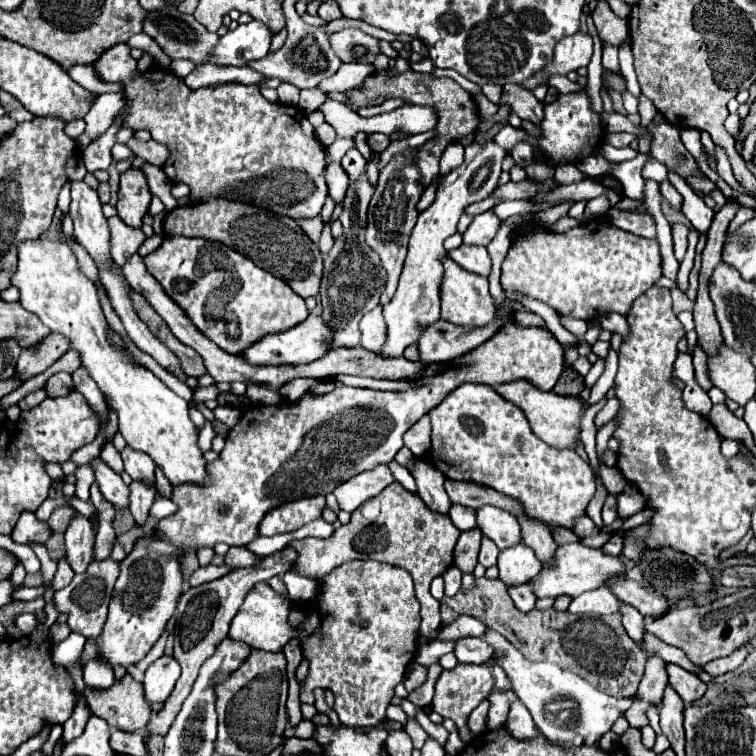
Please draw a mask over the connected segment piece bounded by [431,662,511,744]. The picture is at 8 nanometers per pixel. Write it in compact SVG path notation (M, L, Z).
M487 662L483 666L473 666L473 664L457 664L453 670L443 670L443 674L437 680L435 686L435 696L431 702L431 710L441 714L443 718L451 718L457 726L459 738L468 744L474 738L474 734L469 731L467 718L469 714L495 690L509 690L509 678L505 676L503 668L497 662Z

